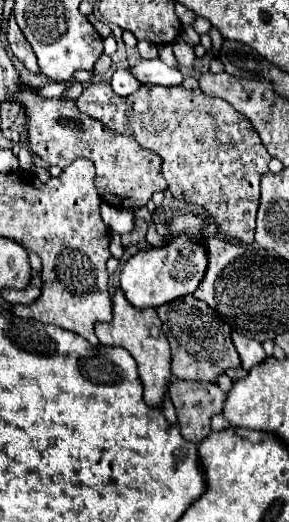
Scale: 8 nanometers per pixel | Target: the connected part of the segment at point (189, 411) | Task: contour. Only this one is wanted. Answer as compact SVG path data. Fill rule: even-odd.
M171 376L169 394L177 410L183 438L199 444L211 434L211 416L221 412L225 392L211 382L203 384Z

